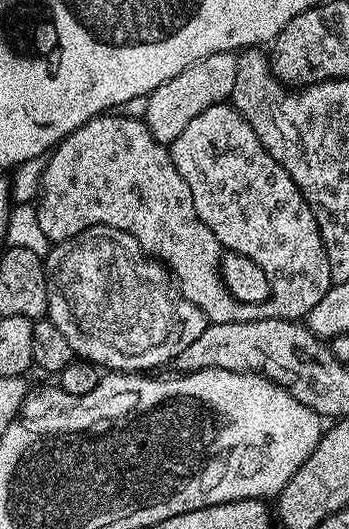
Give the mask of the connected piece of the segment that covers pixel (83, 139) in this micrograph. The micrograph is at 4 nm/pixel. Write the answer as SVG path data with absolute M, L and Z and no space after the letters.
M116 115L90 118L51 150L45 171L41 175L39 196L34 201L43 234L50 242L59 243L70 237L77 237L82 231L95 225L121 229L134 235L134 239L138 239L148 256L155 257L167 266L181 295L190 299L194 307L201 309L209 322L238 323L236 317L251 317L253 321L260 319L260 313L264 313L264 304L259 309L252 309L254 303L242 303L234 299L230 291L226 291L220 278L220 240L214 235L214 231L210 231L210 227L206 227L206 223L202 223L202 219L198 219L190 187L186 187L186 179L178 175L178 167L174 167L169 146L154 139L139 116L112 116Z

